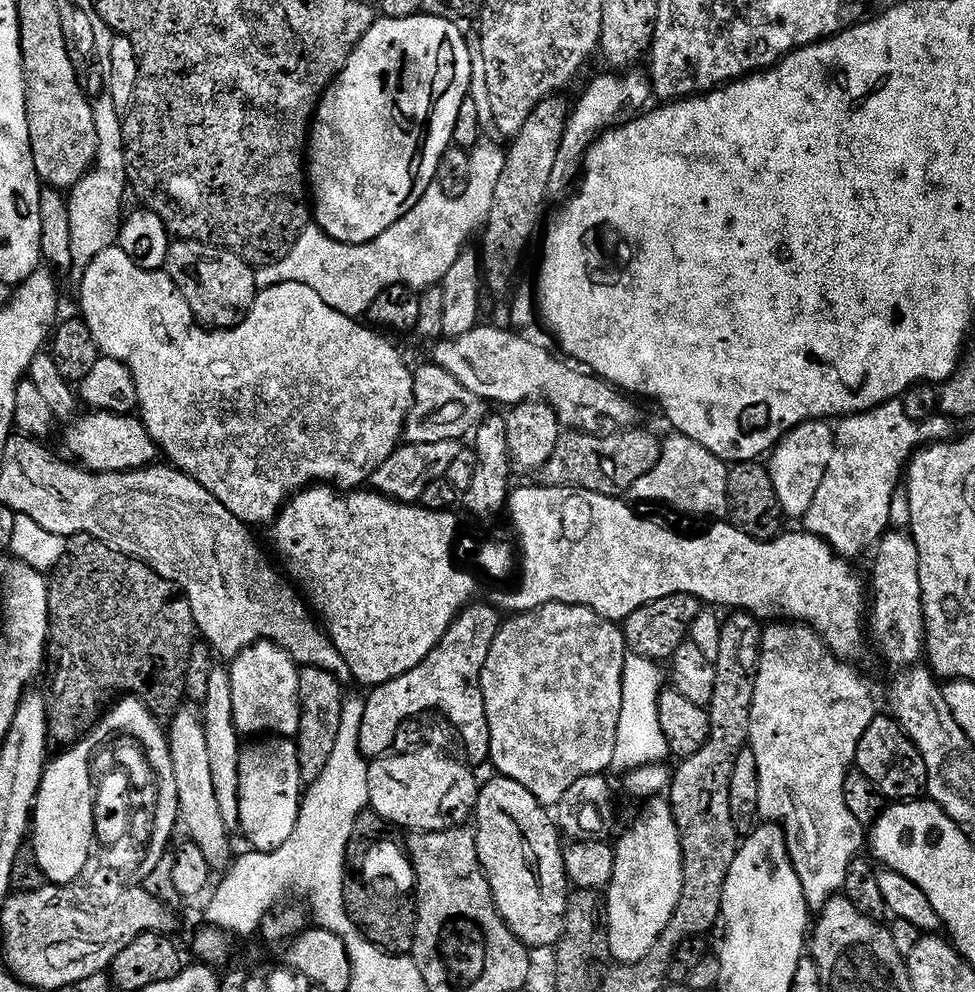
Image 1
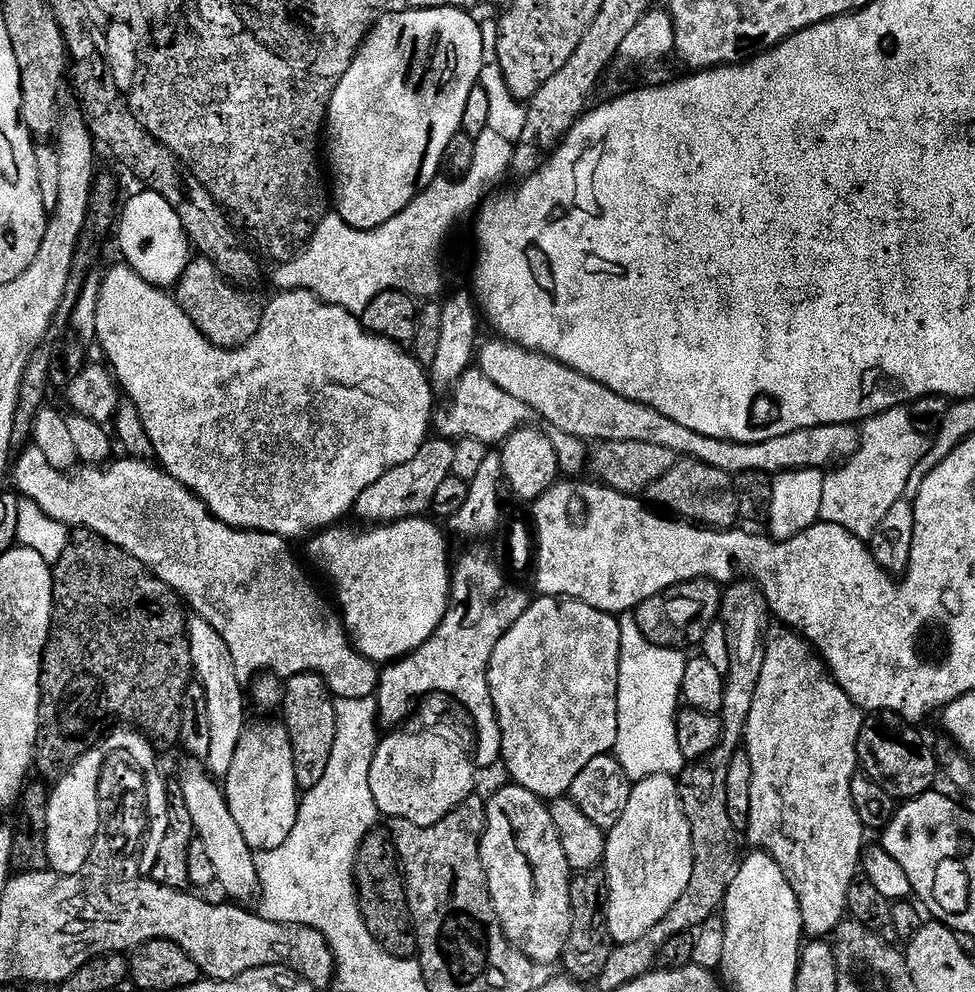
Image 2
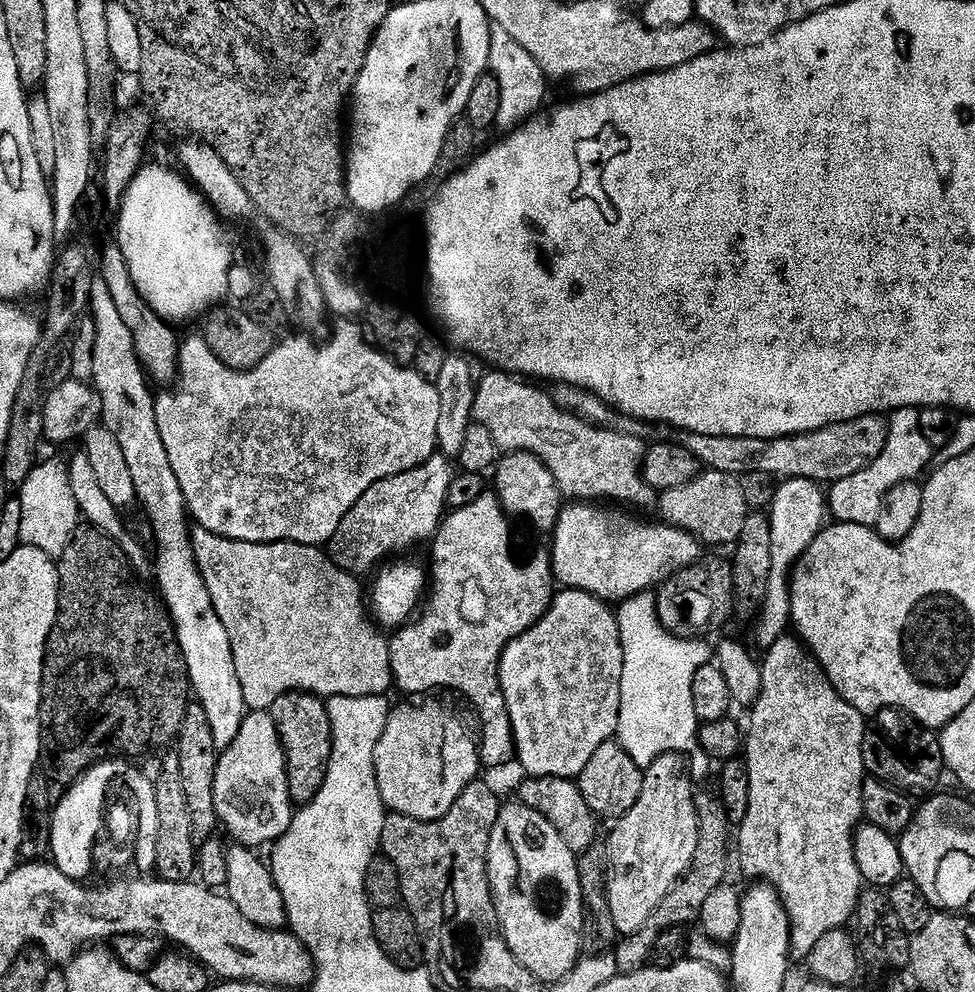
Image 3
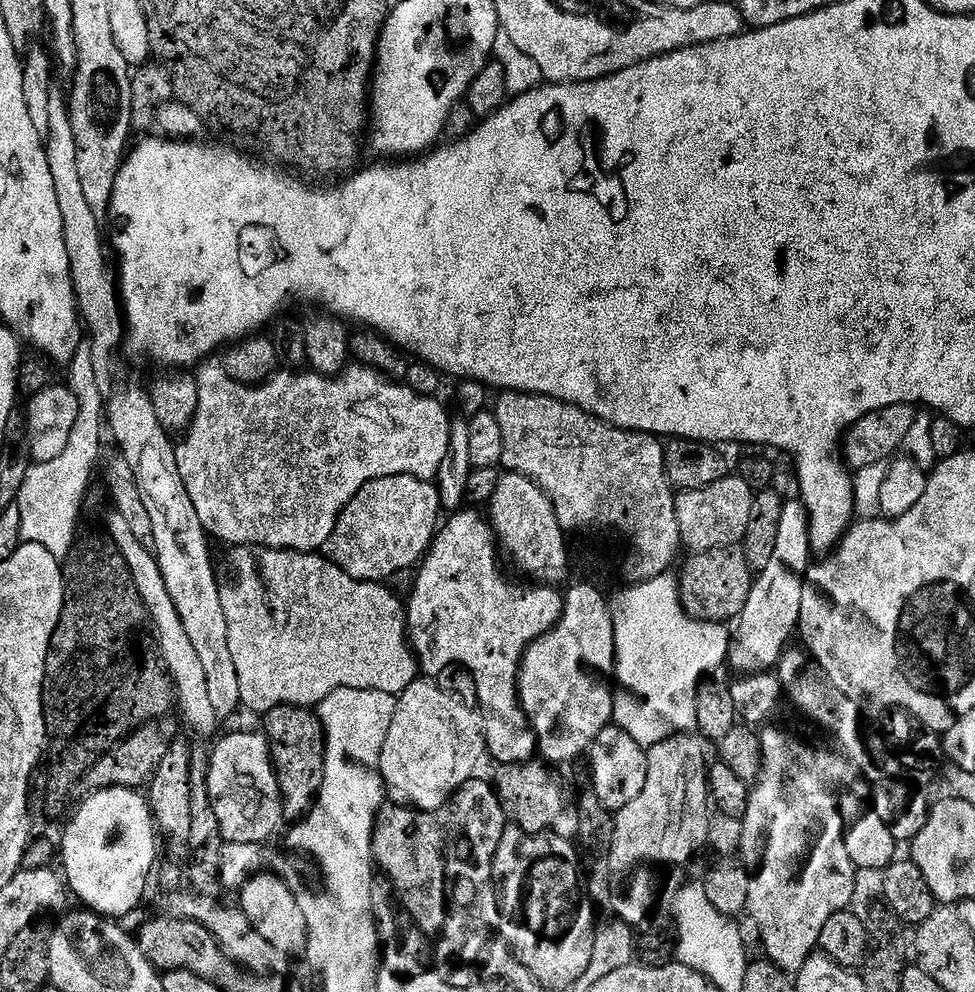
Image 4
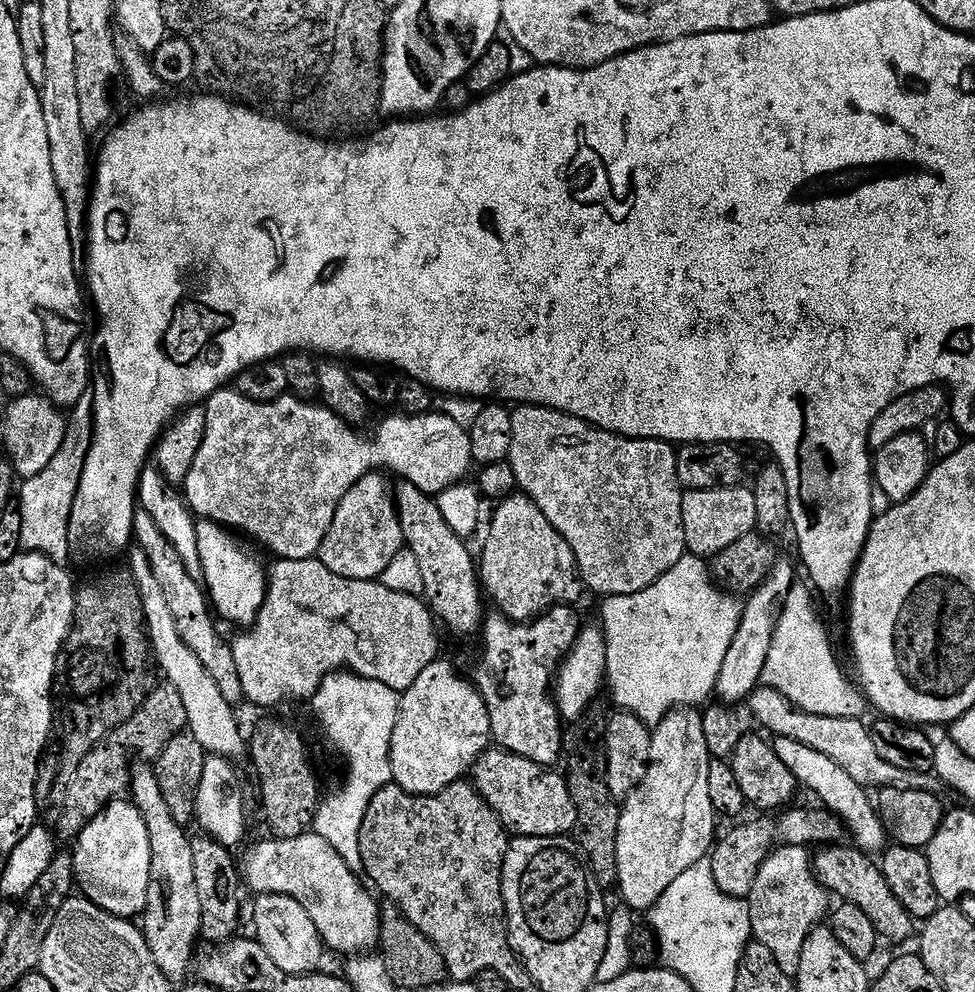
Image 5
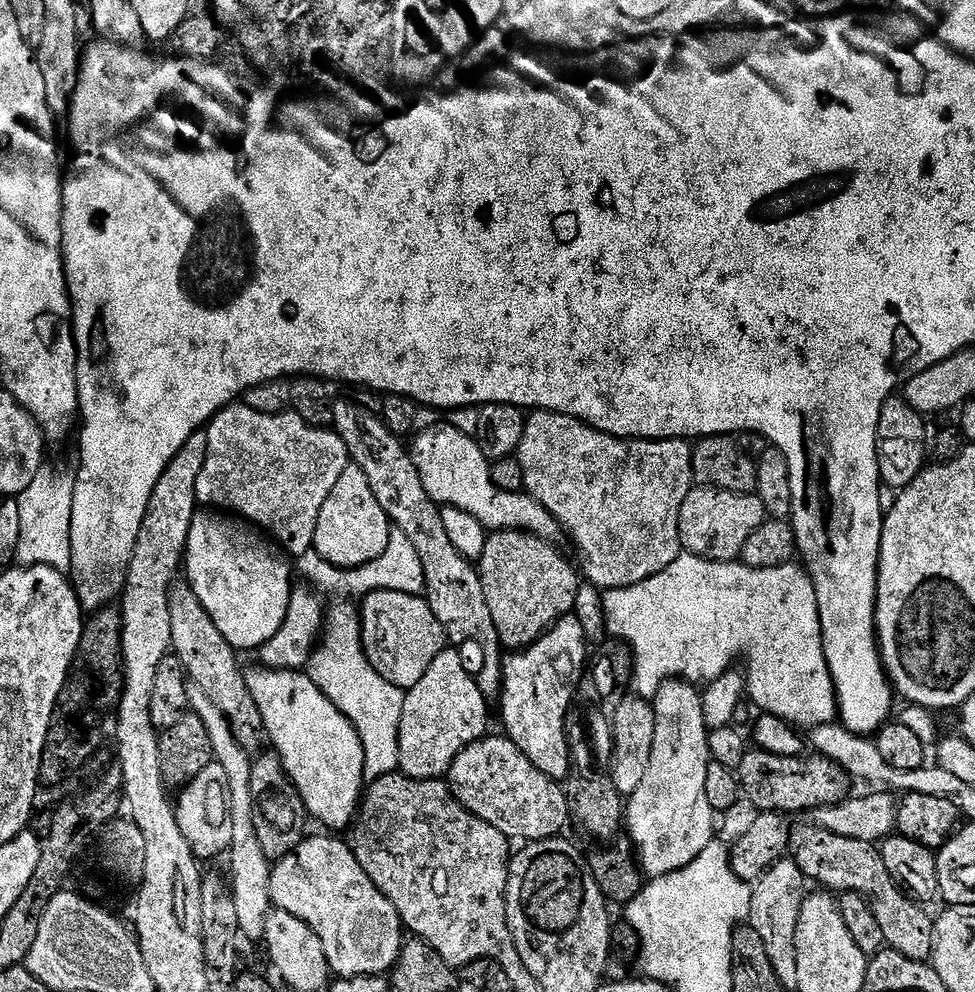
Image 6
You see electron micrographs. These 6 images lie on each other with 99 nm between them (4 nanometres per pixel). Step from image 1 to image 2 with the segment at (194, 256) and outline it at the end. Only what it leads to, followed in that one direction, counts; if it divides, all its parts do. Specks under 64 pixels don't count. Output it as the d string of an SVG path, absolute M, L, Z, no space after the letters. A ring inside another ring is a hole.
M197 255L189 259L188 268L180 276L180 283L175 285L174 295L182 310L198 326L198 330L210 343L220 348L243 348L260 334L261 309L247 296L247 291L236 287L224 277L214 262Z

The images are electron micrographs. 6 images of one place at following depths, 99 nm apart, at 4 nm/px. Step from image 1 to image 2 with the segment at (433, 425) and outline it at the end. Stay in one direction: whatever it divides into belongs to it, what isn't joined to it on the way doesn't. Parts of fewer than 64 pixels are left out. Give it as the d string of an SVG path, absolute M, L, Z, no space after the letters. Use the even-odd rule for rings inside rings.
M472 366L463 374L456 387L452 389L448 402L448 408L435 409L434 428L449 442L478 438L478 442L483 444L499 446L510 434L525 427L531 421L528 419L533 419L534 416L532 409L526 406L526 402L518 402L518 398L510 398L510 394L494 386L494 382L490 382L490 378L486 378L476 366Z

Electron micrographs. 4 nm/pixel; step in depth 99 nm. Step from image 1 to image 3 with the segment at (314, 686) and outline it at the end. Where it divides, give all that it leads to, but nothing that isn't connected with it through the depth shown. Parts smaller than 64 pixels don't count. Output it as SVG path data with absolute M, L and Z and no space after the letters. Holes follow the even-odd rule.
M287 692L272 703L270 711L284 747L286 795L293 805L303 806L312 801L314 794L322 790L322 782L326 782L326 770L332 753L328 705L311 692Z

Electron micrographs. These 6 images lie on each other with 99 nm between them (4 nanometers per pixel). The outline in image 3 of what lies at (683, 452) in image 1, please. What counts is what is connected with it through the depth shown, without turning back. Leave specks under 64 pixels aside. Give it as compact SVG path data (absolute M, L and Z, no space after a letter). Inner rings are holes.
M711 470L701 471L700 475L685 485L661 491L658 496L659 508L659 519L663 523L670 524L673 528L681 528L704 546L735 545L742 534L742 526L746 523L750 511L746 498L742 498L739 479L730 474Z

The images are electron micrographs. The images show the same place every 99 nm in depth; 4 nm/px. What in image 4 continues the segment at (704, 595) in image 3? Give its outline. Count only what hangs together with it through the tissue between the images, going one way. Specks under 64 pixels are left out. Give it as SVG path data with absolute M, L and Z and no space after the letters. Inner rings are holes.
M718 547L715 550L708 550L689 555L682 572L678 574L680 581L680 598L684 609L696 620L708 620L716 623L727 623L740 616L742 609L746 606L746 601L750 596L754 573L746 562L743 547Z

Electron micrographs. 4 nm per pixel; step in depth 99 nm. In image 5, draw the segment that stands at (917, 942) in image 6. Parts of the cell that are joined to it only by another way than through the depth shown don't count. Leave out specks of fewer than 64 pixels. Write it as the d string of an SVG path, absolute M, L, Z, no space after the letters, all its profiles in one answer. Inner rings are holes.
M832 844L823 847L819 852L821 852L819 855L813 857L816 881L829 893L840 897L838 899L841 901L862 909L863 913L874 922L874 928L881 939L886 938L890 942L900 944L911 935L912 937L915 935L915 919L898 902L882 874L879 863L869 853L850 844Z

